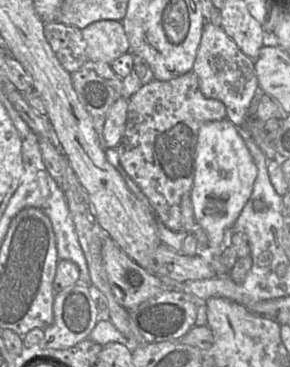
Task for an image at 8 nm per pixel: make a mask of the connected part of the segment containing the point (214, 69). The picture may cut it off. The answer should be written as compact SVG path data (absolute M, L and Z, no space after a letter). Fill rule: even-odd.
M206 22L202 39L193 64L199 87L207 98L220 100L226 107L228 120L238 128L248 123L248 111L259 84L254 60L246 56L222 27Z

